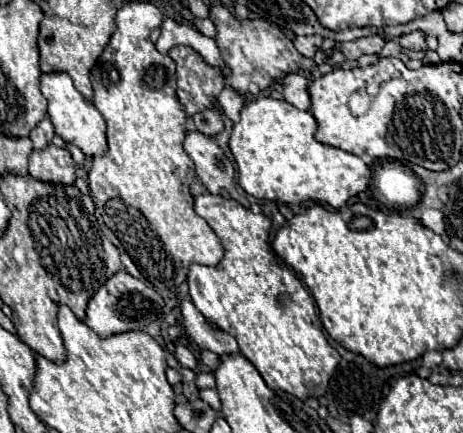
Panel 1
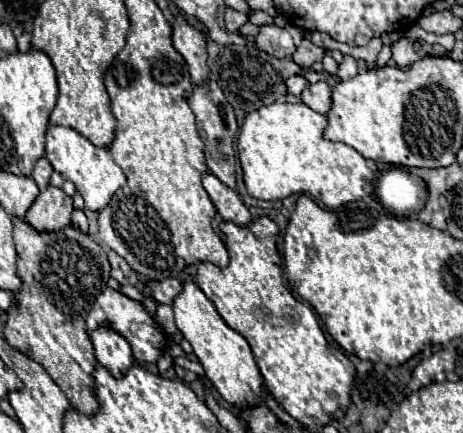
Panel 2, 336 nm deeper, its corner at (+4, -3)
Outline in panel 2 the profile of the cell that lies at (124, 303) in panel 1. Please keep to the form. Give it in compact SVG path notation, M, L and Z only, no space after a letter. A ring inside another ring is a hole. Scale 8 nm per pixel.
M99 326L91 334L91 342L95 346L95 356L103 368L111 372L113 378L123 378L127 370L133 366L133 354L129 342L107 326Z

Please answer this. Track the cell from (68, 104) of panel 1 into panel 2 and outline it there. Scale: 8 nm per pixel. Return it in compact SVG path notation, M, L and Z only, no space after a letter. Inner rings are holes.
M51 126L49 128L45 158L51 162L55 172L59 172L65 180L71 180L75 184L77 192L85 200L85 208L87 210L93 210L93 212L103 210L111 202L113 194L121 186L125 186L125 174L115 164L111 152L105 150L105 148L93 146L87 138L83 138L73 128L65 128L65 126Z

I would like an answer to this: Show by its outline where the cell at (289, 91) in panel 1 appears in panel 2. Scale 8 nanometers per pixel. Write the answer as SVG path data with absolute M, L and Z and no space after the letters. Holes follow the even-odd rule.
M327 82L311 84L301 94L303 102L319 114L327 114L331 108L331 86Z

